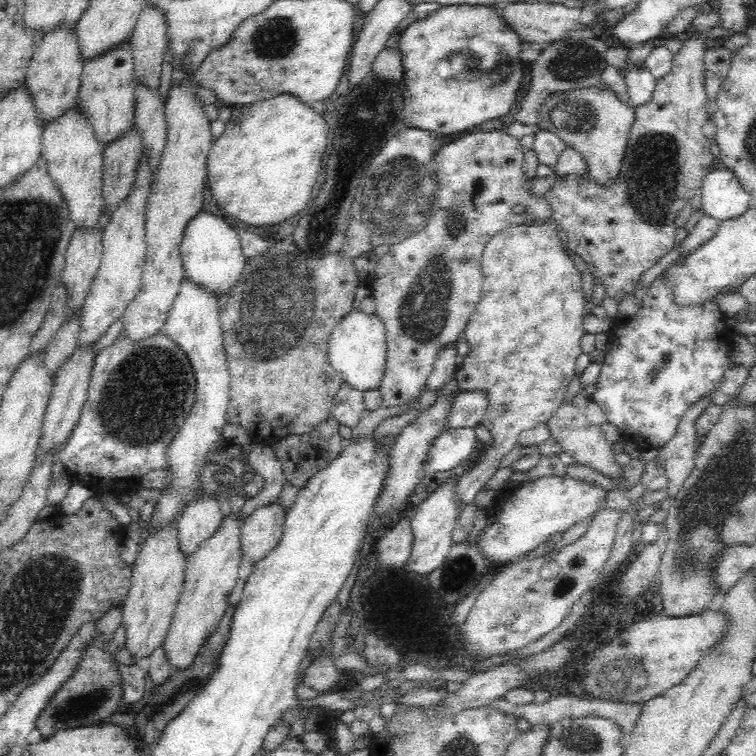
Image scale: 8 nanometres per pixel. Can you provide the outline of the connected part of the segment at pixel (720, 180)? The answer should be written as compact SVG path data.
M726 167L707 172L698 193L705 214L719 221L746 212L751 198L738 177Z

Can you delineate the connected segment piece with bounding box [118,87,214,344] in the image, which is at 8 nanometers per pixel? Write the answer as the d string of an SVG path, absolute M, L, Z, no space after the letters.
M184 87L170 91L164 105L166 143L151 195L147 198L144 226L146 256L140 288L119 318L122 329L118 340L127 344L152 340L154 336L163 333L170 309L174 306L184 280L179 248L186 227L202 212L206 156L214 142L210 137L209 120L203 112L204 105L196 103Z

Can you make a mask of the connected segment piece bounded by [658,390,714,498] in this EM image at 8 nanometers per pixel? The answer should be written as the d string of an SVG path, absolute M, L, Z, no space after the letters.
M714 390L704 394L698 401L695 401L687 410L686 413L680 419L677 431L675 435L662 446L662 451L659 454L662 467L665 469L665 476L667 477L666 496L668 498L676 498L680 489L684 486L686 480L694 469L694 456L697 451L699 440L701 437L697 434L696 423L700 419L704 412L712 405L712 396L714 396Z

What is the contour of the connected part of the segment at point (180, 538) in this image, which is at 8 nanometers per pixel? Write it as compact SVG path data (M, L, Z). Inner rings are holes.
M202 499L193 502L176 522L178 551L187 559L212 538L223 523L223 516L216 499Z

